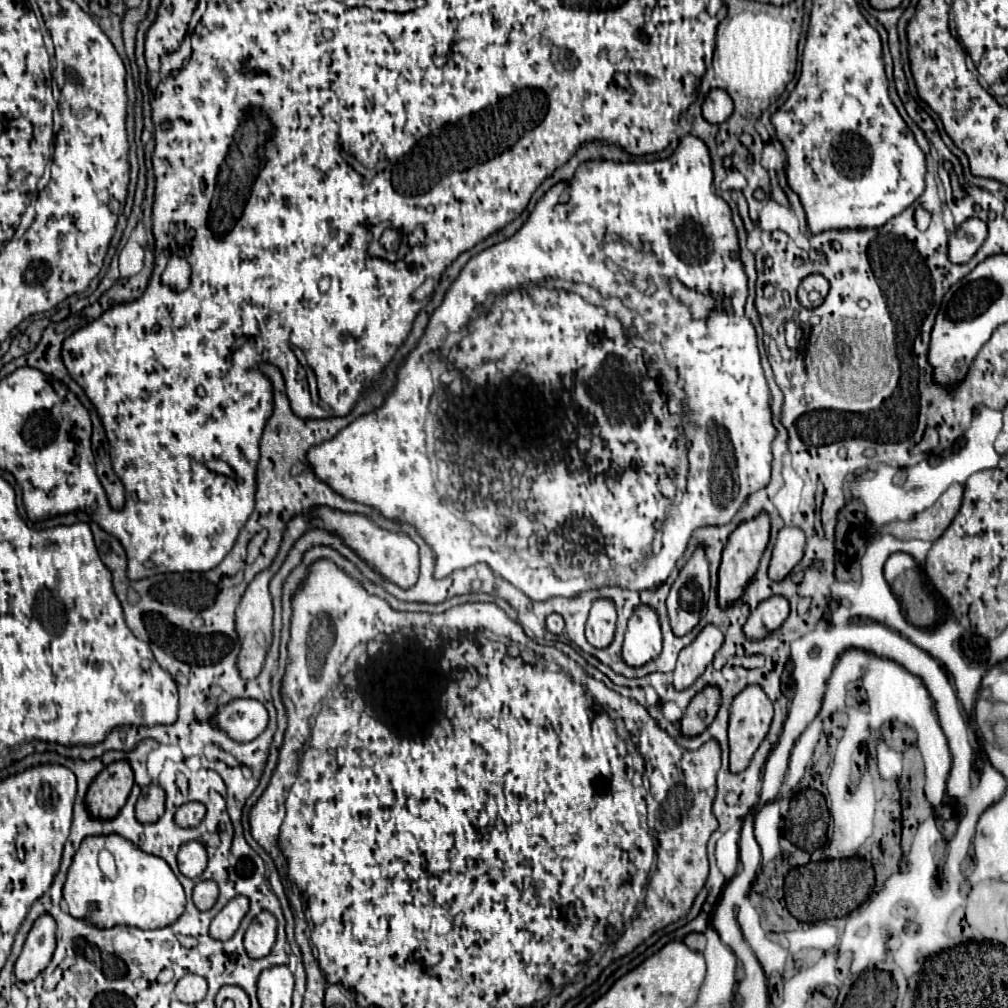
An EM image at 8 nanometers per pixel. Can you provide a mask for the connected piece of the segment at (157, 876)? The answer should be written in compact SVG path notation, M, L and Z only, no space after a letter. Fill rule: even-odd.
M99 835L83 839L67 871L63 899L75 919L83 919L99 929L109 929L115 925L159 929L175 923L185 911L183 887L177 881L175 873L169 869L169 865L155 855L139 851L139 847L135 847L121 835ZM101 849L109 849L115 857L117 875L113 881L107 879L97 865L97 853Z

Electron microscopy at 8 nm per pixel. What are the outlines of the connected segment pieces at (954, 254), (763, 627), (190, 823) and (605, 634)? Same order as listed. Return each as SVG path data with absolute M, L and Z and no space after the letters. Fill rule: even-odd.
M967 219L949 237L949 259L953 263L967 263L987 239L987 225L981 219Z
M773 595L759 603L759 607L749 615L743 625L743 633L747 639L761 639L771 631L779 629L789 615L789 601L781 595Z
M185 803L175 813L175 823L179 827L197 827L205 817L205 807L201 803Z
M595 599L589 611L587 619L587 641L593 647L607 647L613 639L615 633L615 623L617 623L617 611L615 603L611 599Z

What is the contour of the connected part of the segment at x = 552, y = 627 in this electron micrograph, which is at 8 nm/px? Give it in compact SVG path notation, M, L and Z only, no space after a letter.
M551 613L551 615L547 617L547 629L549 629L551 633L561 635L561 633L563 633L563 627L565 627L565 621L563 621L563 617L561 617L559 613Z

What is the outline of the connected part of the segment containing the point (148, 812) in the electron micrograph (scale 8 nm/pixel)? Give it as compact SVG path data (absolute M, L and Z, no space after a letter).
M151 783L141 789L141 795L135 805L135 817L139 823L155 823L165 811L165 791Z

